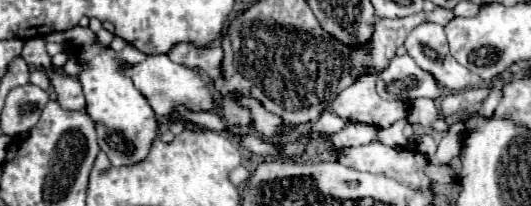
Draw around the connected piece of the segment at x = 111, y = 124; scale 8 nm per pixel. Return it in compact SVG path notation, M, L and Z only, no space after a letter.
M73 27L69 31L51 33L51 35L45 37L45 41L65 43L69 55L75 53L73 45L81 45L81 49L77 49L77 55L83 61L87 61L87 69L83 69L79 73L79 81L81 81L83 91L85 91L87 113L97 125L99 147L101 147L103 153L107 153L111 165L135 165L137 161L145 161L147 153L151 151L151 147L157 139L157 125L159 123L157 123L155 111L151 109L151 105L147 103L143 93L139 89L135 89L131 79L125 77L119 71L119 67L125 61L127 63L139 63L147 55L141 53L139 49L135 49L133 45L127 45L119 53L115 53L109 47L99 47L97 41L95 41L95 33L89 27L85 27L85 29L83 27Z

